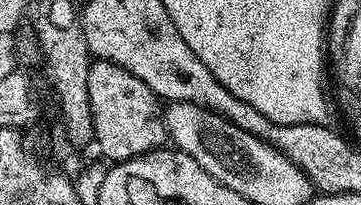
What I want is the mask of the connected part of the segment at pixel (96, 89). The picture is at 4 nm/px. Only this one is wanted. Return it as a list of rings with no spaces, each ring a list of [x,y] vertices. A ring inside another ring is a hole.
[[[94,59],[88,69],[88,101],[92,101],[93,142],[110,158],[123,161],[157,151],[167,142],[166,120],[159,117],[160,100],[144,81],[118,65]]]

